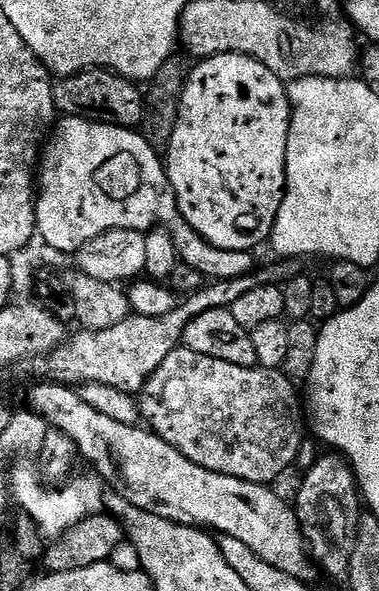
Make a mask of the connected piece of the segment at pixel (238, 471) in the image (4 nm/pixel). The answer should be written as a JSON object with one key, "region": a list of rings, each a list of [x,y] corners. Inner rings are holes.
{"region":[[[184,345],[176,349],[166,357],[163,365],[155,369],[155,373],[147,381],[147,385],[139,393],[139,415],[147,424],[148,430],[154,431],[167,445],[179,449],[187,461],[199,465],[203,469],[211,469],[215,473],[223,473],[227,477],[239,477],[239,481],[251,481],[252,483],[276,484],[276,479],[288,469],[292,463],[296,464],[301,458],[301,447],[307,441],[307,419],[303,414],[303,407],[297,404],[297,391],[294,380],[288,379],[280,370],[267,371],[263,367],[244,367],[243,365],[231,365],[231,361],[219,361],[219,357],[203,357],[203,353],[195,353],[190,347]]]}

